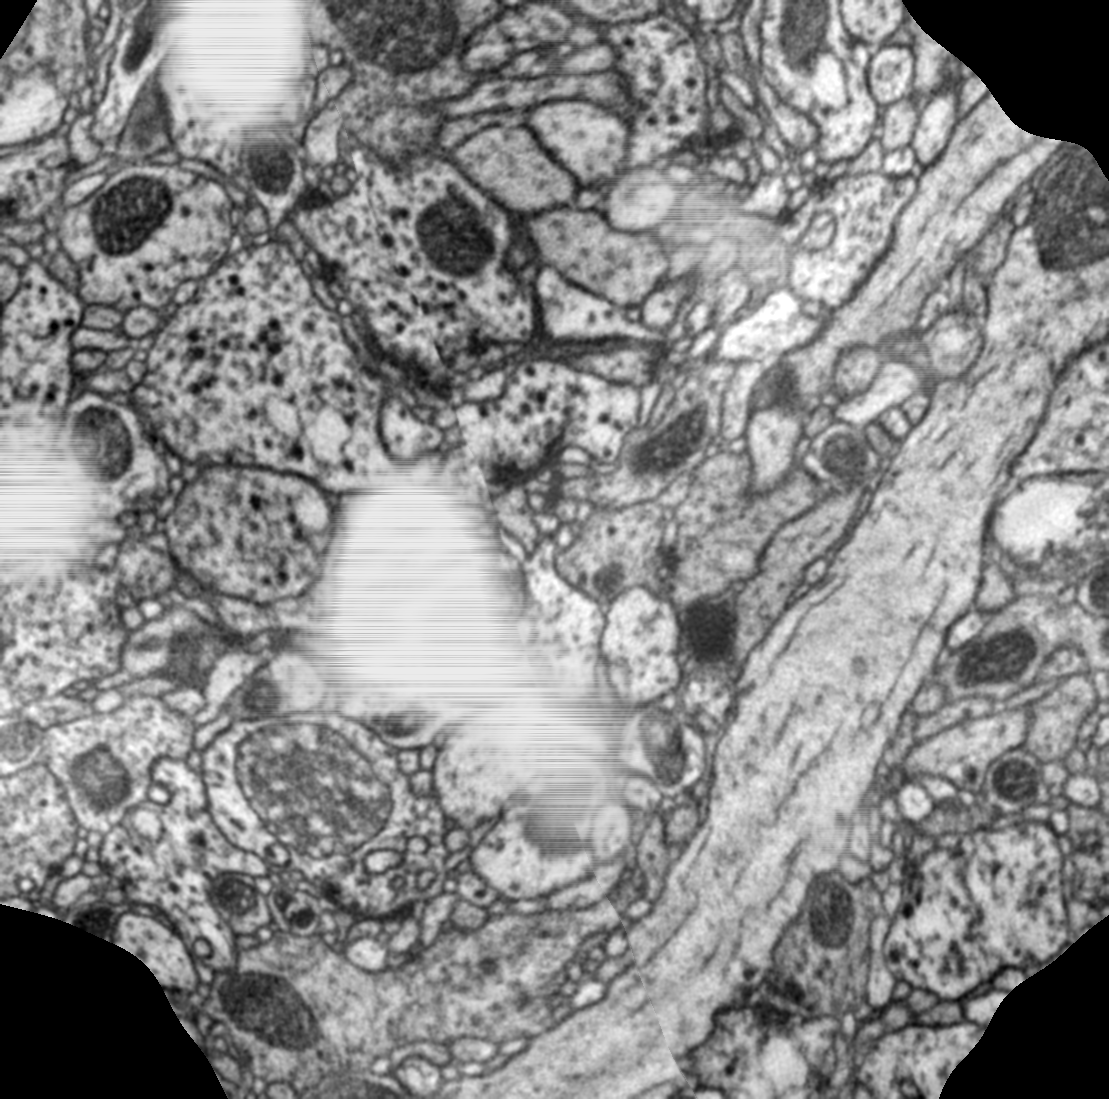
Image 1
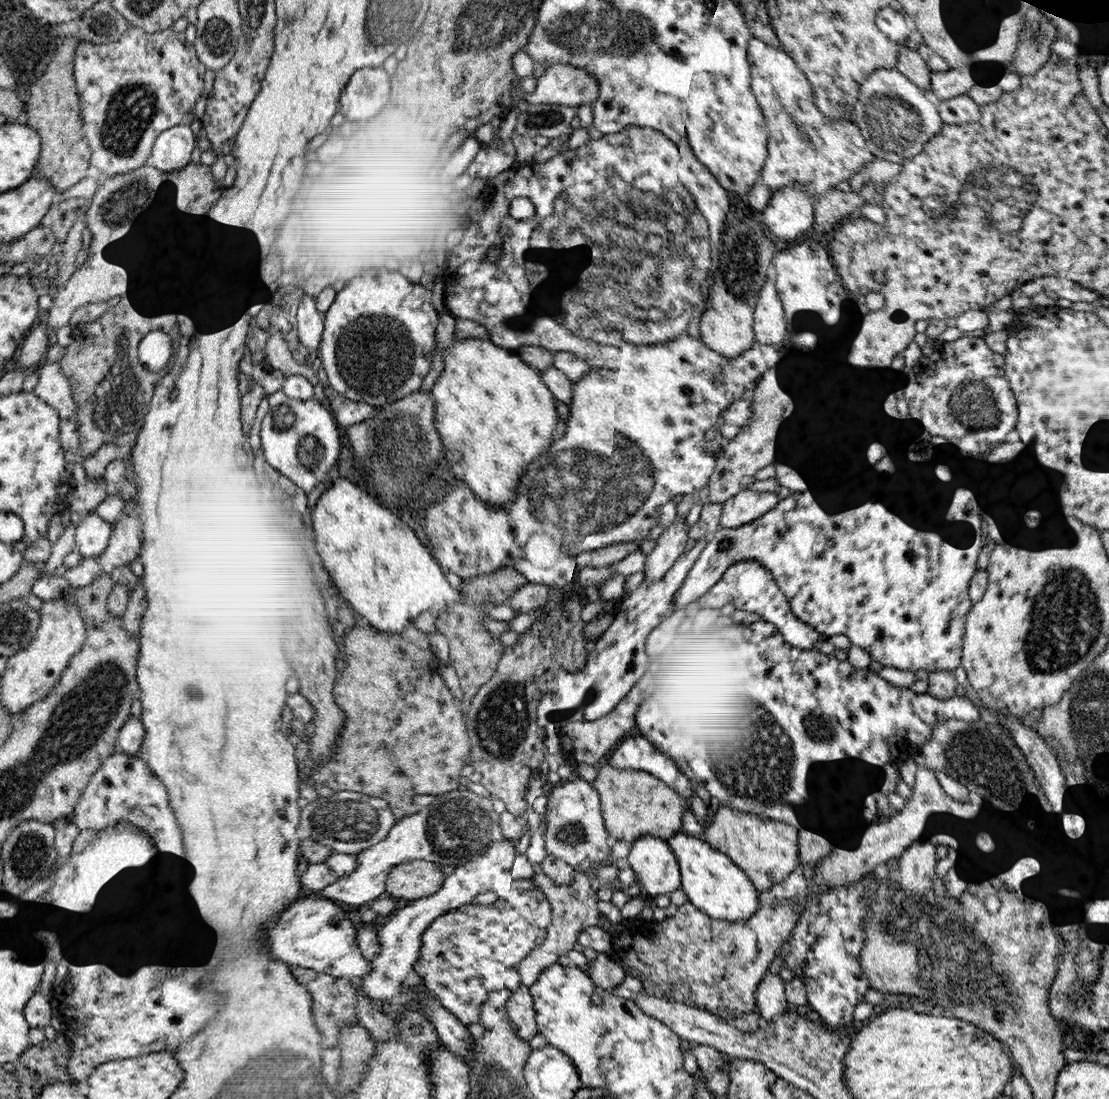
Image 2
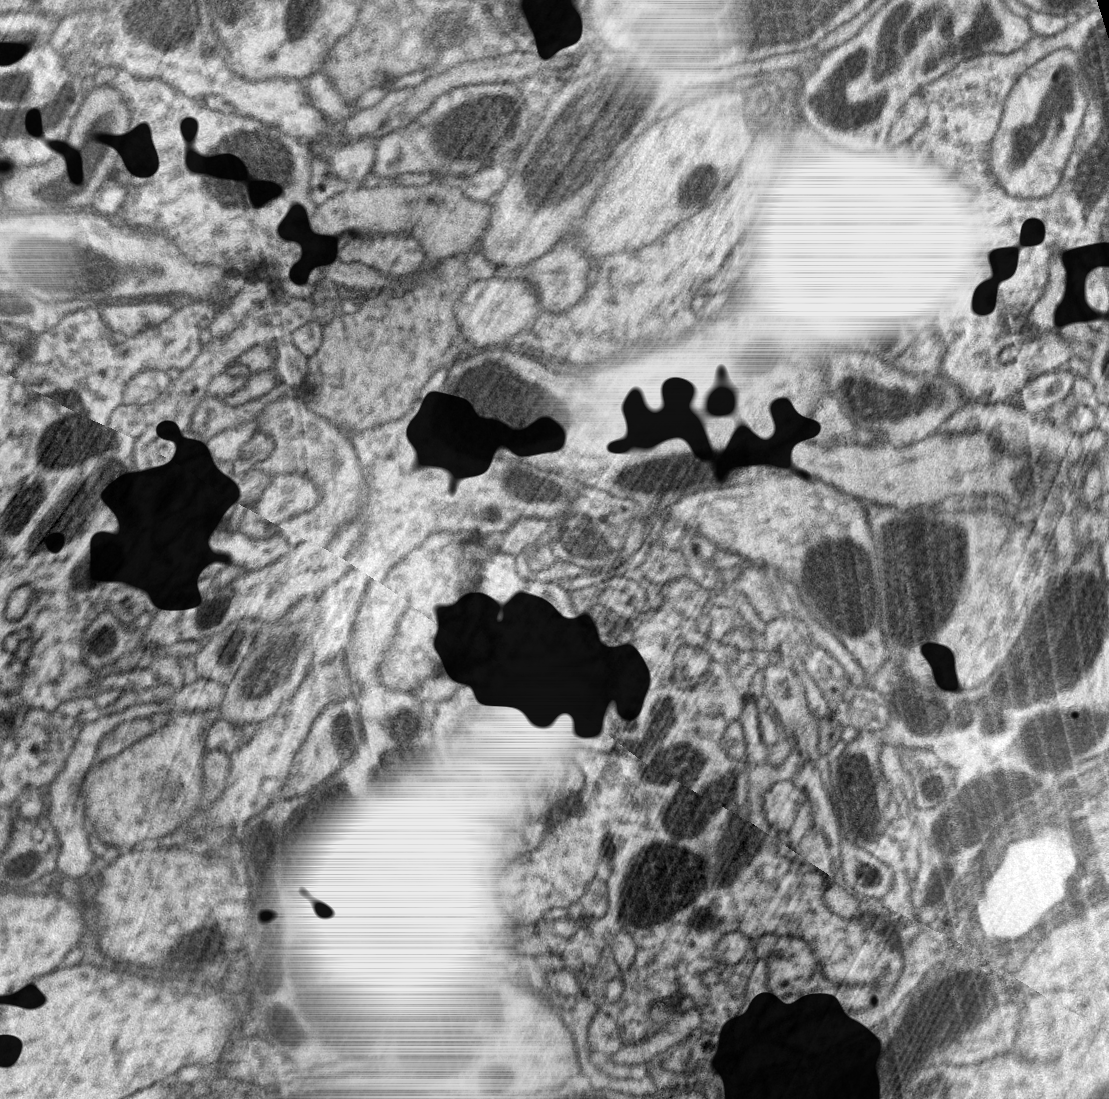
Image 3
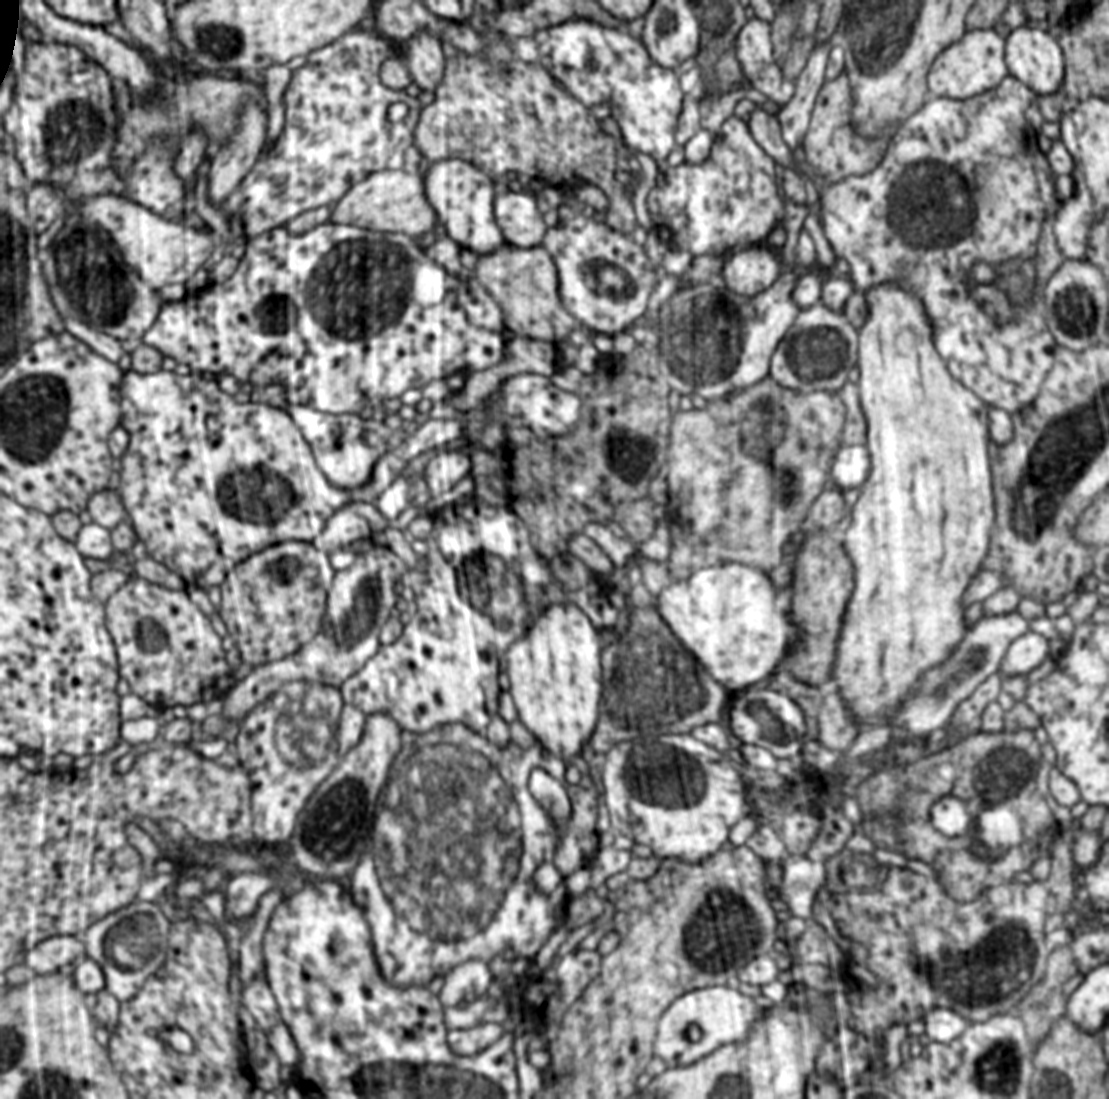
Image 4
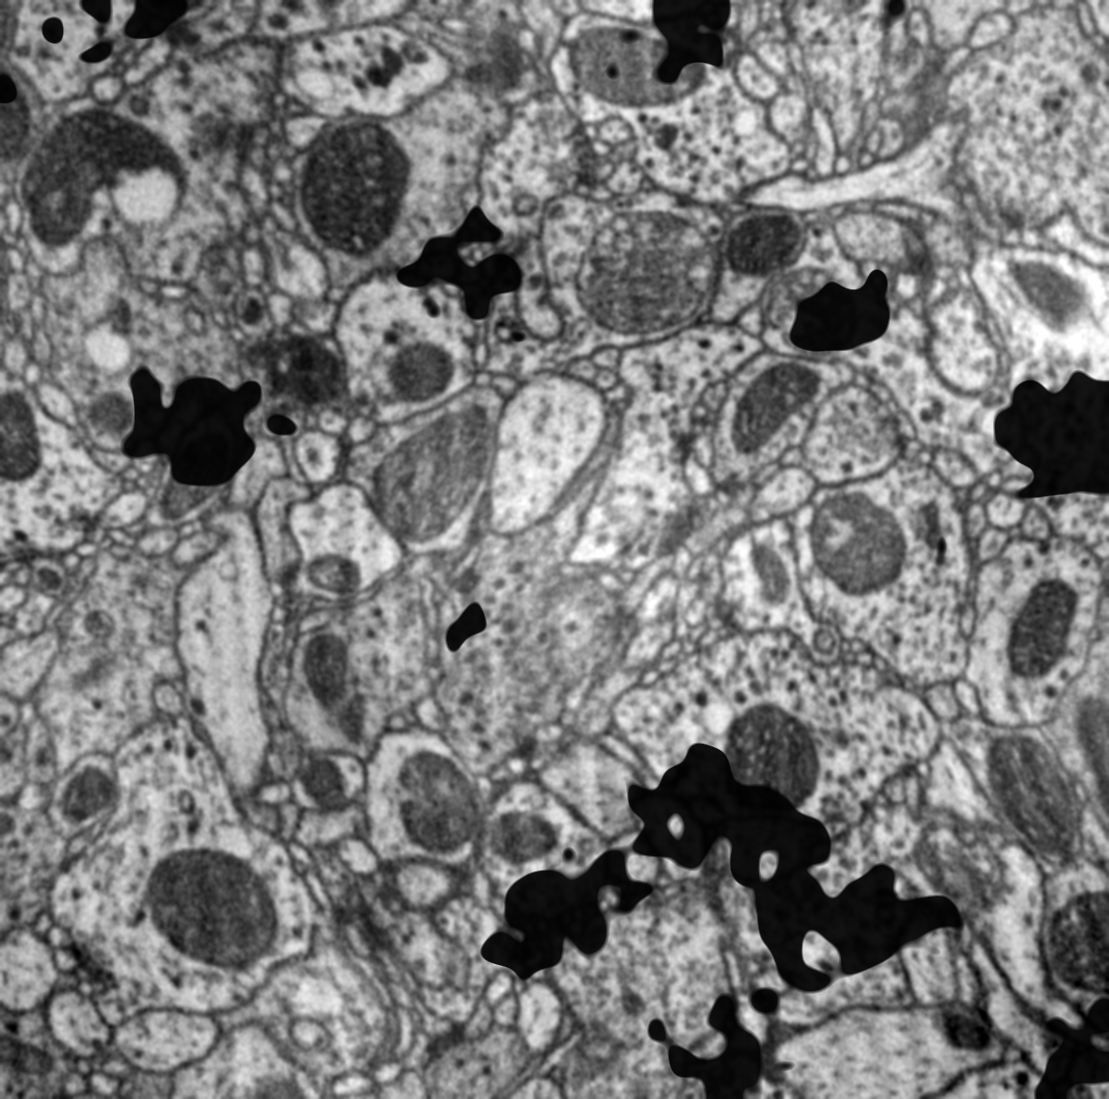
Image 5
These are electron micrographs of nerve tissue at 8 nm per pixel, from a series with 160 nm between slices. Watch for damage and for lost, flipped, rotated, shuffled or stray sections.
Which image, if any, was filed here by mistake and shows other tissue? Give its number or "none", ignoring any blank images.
3

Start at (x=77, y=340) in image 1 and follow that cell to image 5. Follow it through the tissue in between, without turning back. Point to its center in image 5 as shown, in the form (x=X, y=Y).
(x=1002, y=511)

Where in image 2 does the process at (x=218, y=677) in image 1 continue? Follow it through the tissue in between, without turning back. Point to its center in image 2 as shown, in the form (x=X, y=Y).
(x=771, y=325)

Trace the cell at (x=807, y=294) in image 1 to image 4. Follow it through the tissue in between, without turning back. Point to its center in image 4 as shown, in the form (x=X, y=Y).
(x=732, y=196)

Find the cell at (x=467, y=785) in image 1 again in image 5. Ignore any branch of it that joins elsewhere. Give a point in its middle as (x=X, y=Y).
(x=552, y=426)

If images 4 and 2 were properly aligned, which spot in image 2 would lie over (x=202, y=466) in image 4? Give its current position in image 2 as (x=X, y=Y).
(x=895, y=571)

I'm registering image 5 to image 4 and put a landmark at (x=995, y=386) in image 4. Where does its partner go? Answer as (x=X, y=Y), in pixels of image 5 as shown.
(x=162, y=720)

